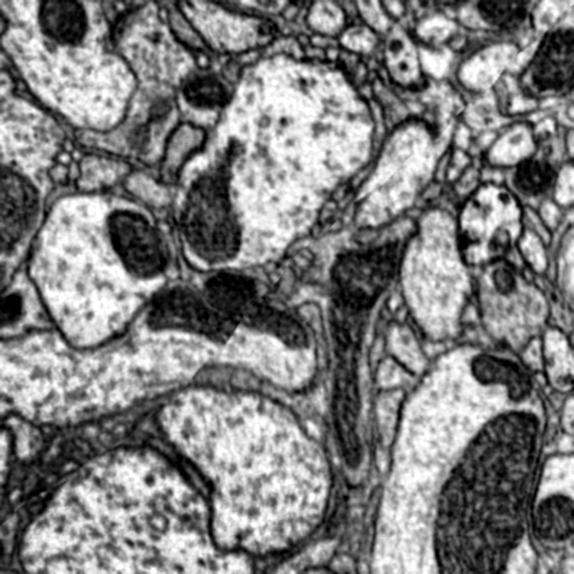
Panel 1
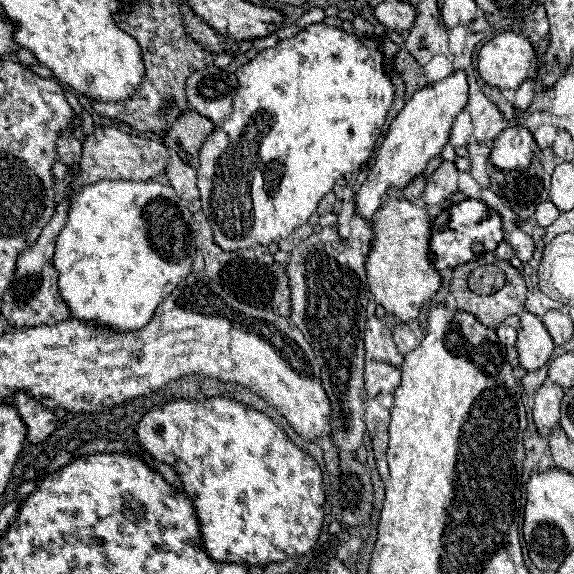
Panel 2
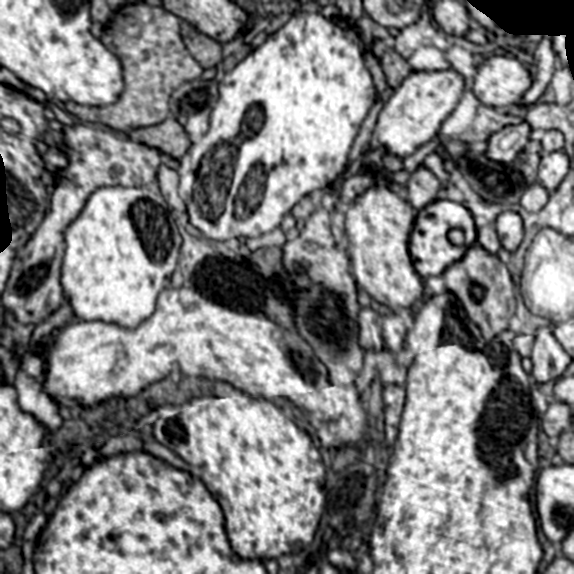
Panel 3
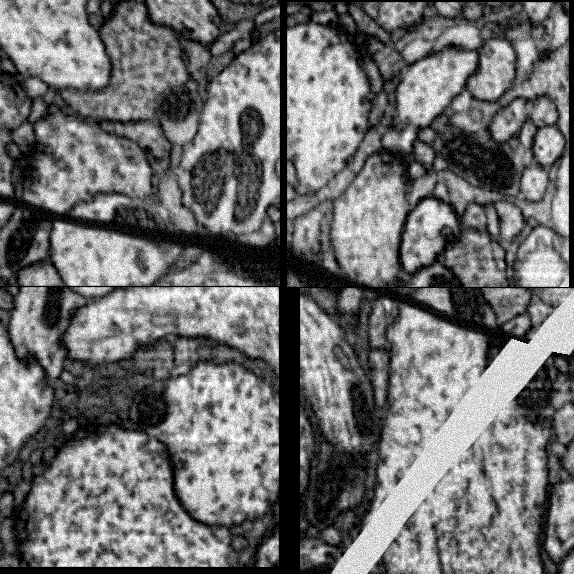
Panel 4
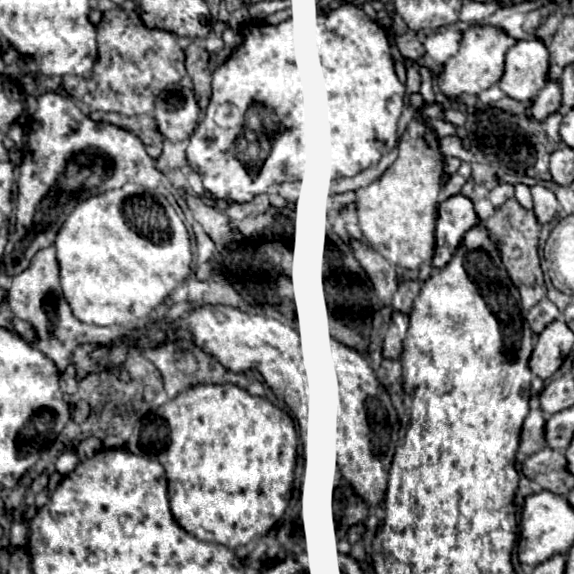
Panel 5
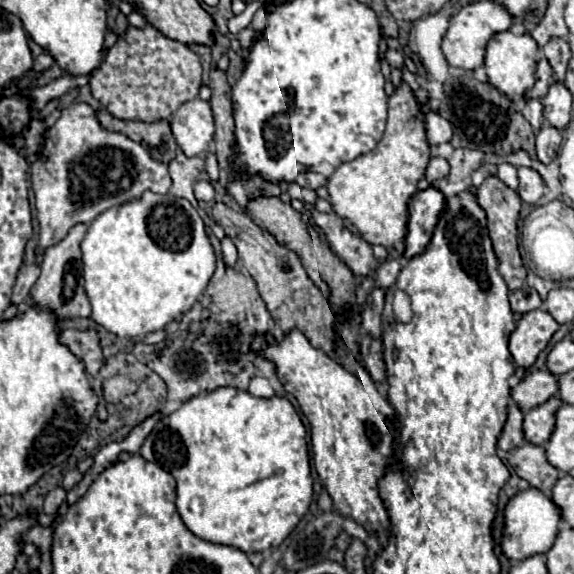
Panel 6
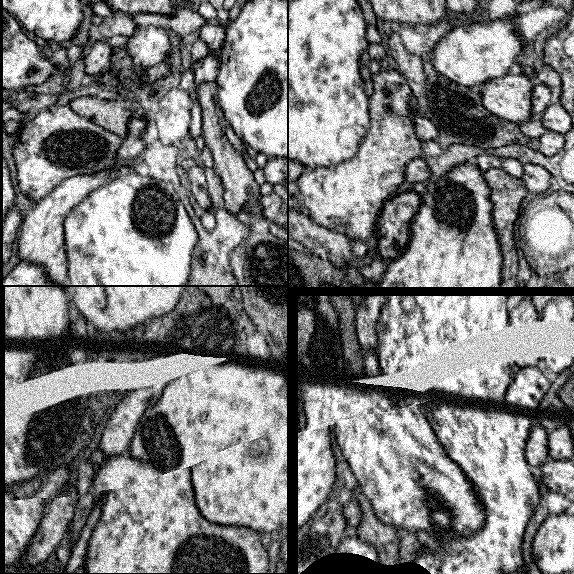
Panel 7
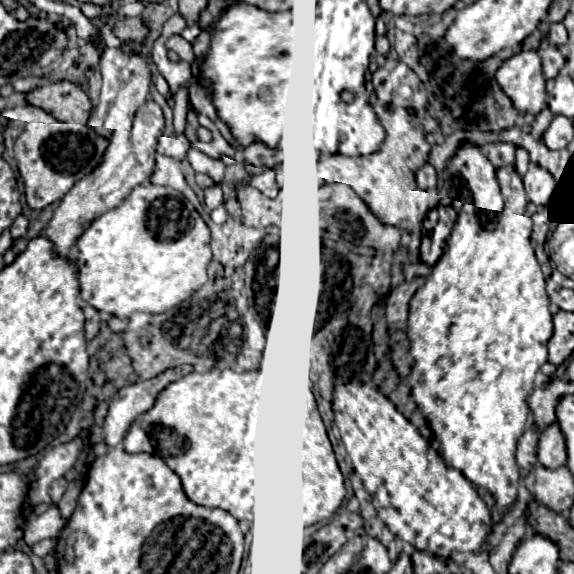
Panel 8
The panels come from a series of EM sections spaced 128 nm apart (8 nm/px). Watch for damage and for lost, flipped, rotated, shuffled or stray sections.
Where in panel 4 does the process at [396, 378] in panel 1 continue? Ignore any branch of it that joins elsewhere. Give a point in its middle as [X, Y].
[385, 309]

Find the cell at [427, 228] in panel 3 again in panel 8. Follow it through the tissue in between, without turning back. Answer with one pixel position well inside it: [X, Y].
[435, 232]

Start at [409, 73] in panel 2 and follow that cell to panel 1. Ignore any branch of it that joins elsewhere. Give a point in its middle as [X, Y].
[396, 113]

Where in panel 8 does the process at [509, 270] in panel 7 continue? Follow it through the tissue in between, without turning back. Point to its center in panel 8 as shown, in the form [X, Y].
[515, 201]

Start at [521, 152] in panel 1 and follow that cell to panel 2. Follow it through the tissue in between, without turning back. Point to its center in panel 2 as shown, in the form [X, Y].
[507, 157]

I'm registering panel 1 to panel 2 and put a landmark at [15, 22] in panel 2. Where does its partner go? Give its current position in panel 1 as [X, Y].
[8, 50]

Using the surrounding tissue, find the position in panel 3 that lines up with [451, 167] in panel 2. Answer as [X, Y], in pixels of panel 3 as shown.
[434, 169]

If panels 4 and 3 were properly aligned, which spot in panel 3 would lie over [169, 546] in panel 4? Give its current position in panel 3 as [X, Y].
[209, 573]

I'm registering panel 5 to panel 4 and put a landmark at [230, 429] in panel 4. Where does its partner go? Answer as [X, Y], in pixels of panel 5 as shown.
[231, 455]

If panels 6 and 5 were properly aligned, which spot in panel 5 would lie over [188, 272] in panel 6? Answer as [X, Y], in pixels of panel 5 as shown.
[170, 262]

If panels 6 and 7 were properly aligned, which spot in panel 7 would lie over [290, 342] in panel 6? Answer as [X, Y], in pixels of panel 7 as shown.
[273, 339]

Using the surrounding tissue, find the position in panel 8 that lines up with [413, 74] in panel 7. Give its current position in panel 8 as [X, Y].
[420, 68]

